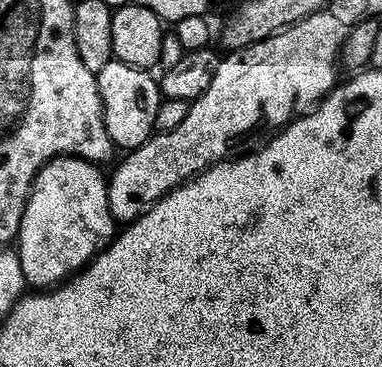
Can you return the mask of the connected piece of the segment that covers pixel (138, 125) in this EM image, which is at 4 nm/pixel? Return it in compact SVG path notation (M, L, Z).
M117 58L110 59L108 65L104 65L104 69L96 74L104 113L104 129L108 129L108 137L114 142L115 148L128 152L144 145L144 141L155 134L156 109L160 109L163 101L159 80L155 76L153 79L147 68L133 67Z

